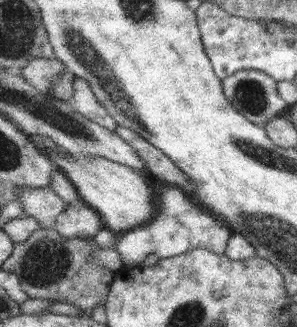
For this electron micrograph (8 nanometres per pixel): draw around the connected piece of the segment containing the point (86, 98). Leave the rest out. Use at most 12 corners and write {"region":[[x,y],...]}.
{"region":[[74,77],[74,111],[114,132],[118,122],[89,83]]}

